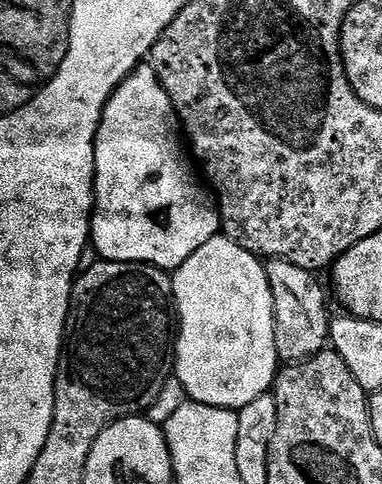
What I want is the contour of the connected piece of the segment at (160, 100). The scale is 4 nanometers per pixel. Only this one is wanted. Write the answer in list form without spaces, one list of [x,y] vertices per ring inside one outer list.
[[[149,63],[138,64],[132,74],[113,91],[113,96],[105,103],[93,145],[95,170],[91,244],[97,248],[100,259],[153,264],[156,268],[176,270],[187,262],[187,258],[191,258],[191,254],[195,254],[195,250],[199,250],[199,246],[211,242],[211,238],[221,232],[221,214],[214,197],[195,175],[194,165],[183,147],[177,111]]]

